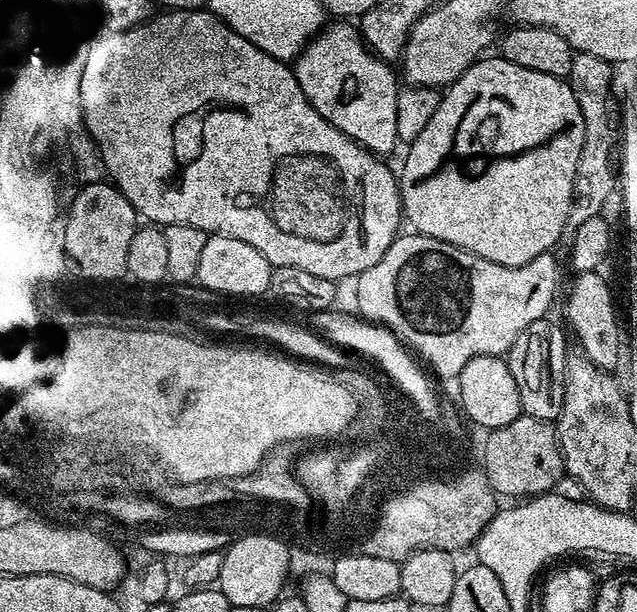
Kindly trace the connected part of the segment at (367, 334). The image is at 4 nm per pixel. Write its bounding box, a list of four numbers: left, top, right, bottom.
[311,309,440,419]

